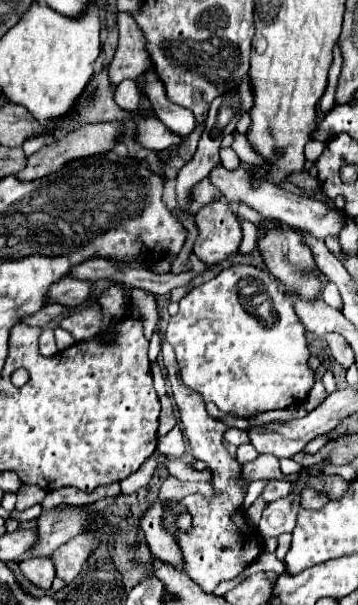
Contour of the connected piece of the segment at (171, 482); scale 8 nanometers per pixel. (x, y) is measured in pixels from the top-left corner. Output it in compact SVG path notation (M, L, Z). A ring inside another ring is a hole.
M167 477L163 481L163 485L159 487L159 501L171 501L171 499L181 499L185 495L191 495L191 493L201 493L207 498L213 497L215 492L209 483L187 483L187 481L179 481L175 477Z

